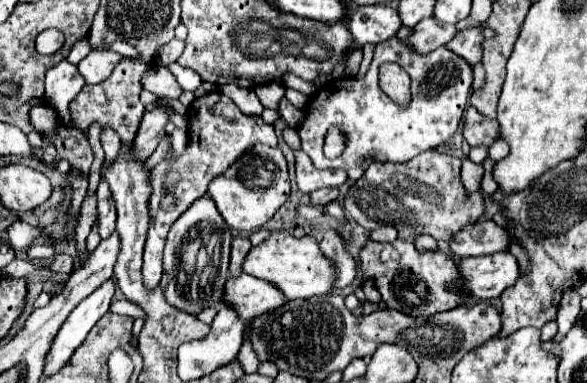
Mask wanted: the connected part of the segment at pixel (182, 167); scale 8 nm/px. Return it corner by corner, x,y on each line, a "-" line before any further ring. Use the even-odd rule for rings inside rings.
220,91
208,93
204,97
194,99
190,105
190,125
188,125
188,151
176,159
176,163
168,163
168,155
162,163
158,163
152,171
152,199
150,199
150,231
144,247
144,265
142,265
142,283
148,291
154,291
160,285
162,277
162,249
166,243
166,235
172,223
196,201
200,199
208,183
222,175
236,159
246,155
254,145
262,143
268,147
276,147
278,139
272,125
264,125
264,119
258,115
244,115
238,105

